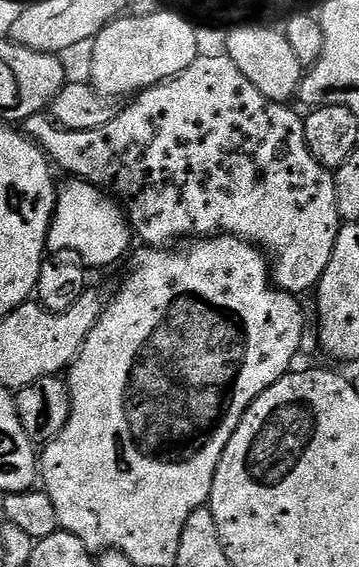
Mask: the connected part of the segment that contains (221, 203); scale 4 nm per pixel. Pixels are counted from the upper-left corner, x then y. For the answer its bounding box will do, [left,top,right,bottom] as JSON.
[21,53,341,296]

